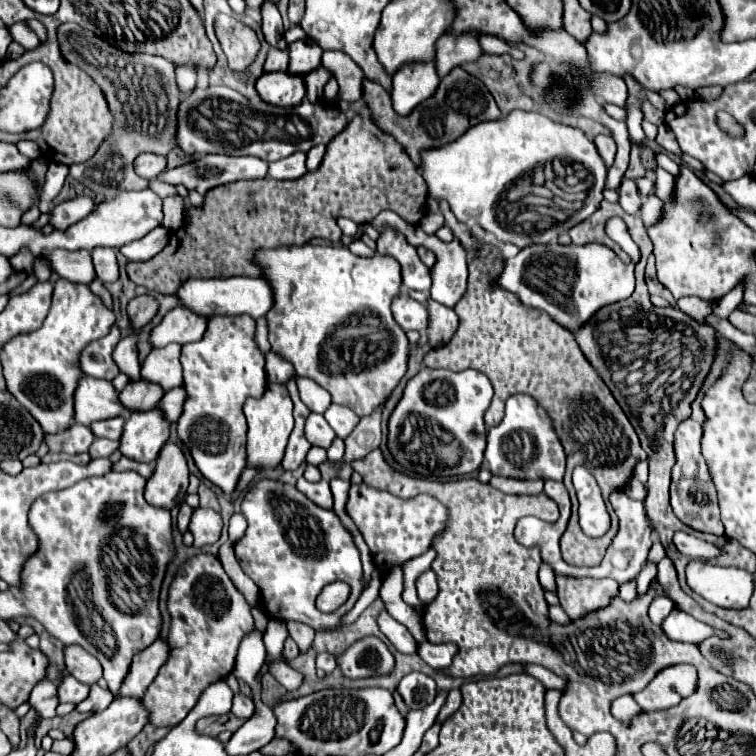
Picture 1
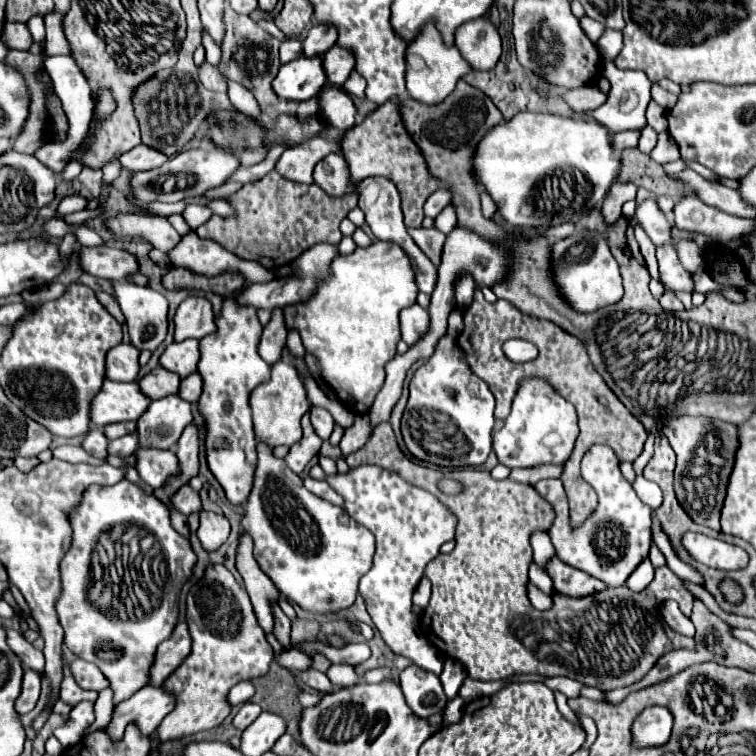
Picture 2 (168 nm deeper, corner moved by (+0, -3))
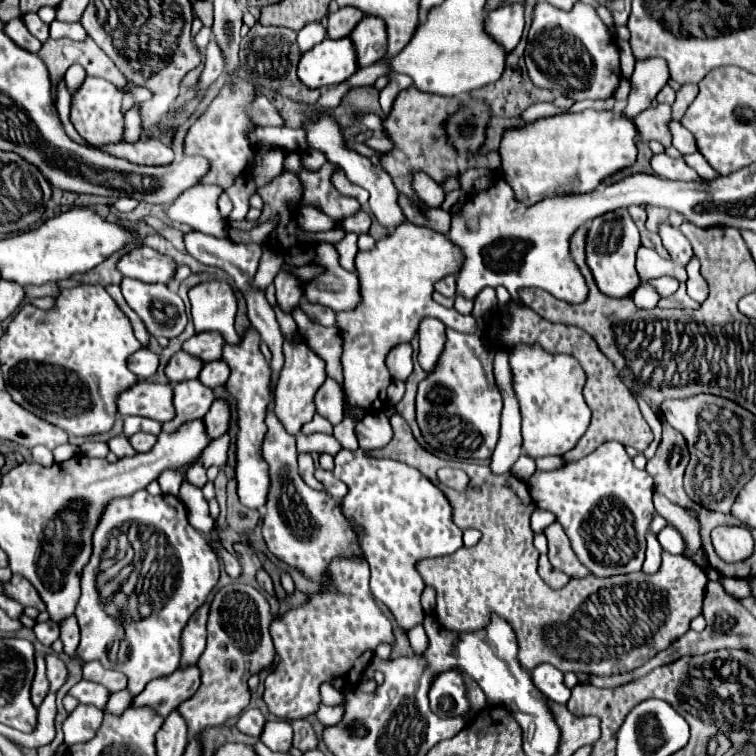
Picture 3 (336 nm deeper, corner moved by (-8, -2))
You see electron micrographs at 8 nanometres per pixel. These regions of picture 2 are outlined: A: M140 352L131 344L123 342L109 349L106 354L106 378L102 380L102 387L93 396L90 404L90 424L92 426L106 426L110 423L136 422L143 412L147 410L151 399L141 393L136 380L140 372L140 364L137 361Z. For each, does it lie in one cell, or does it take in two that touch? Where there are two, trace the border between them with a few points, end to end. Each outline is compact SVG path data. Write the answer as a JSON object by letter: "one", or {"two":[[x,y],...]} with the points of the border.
{"A":{"two":[[106,378],[116,381],[135,381]]}}

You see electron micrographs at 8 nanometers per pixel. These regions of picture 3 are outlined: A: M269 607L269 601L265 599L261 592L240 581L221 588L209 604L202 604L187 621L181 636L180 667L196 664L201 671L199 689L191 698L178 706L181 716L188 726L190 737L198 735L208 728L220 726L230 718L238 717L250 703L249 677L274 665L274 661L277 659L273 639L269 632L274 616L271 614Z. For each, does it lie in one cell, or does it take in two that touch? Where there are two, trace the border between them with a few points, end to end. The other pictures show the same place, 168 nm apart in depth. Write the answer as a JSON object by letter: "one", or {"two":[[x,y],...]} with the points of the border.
{"A":{"two":[[210,603],[206,621],[207,635],[205,646],[196,661],[196,665]]}}

